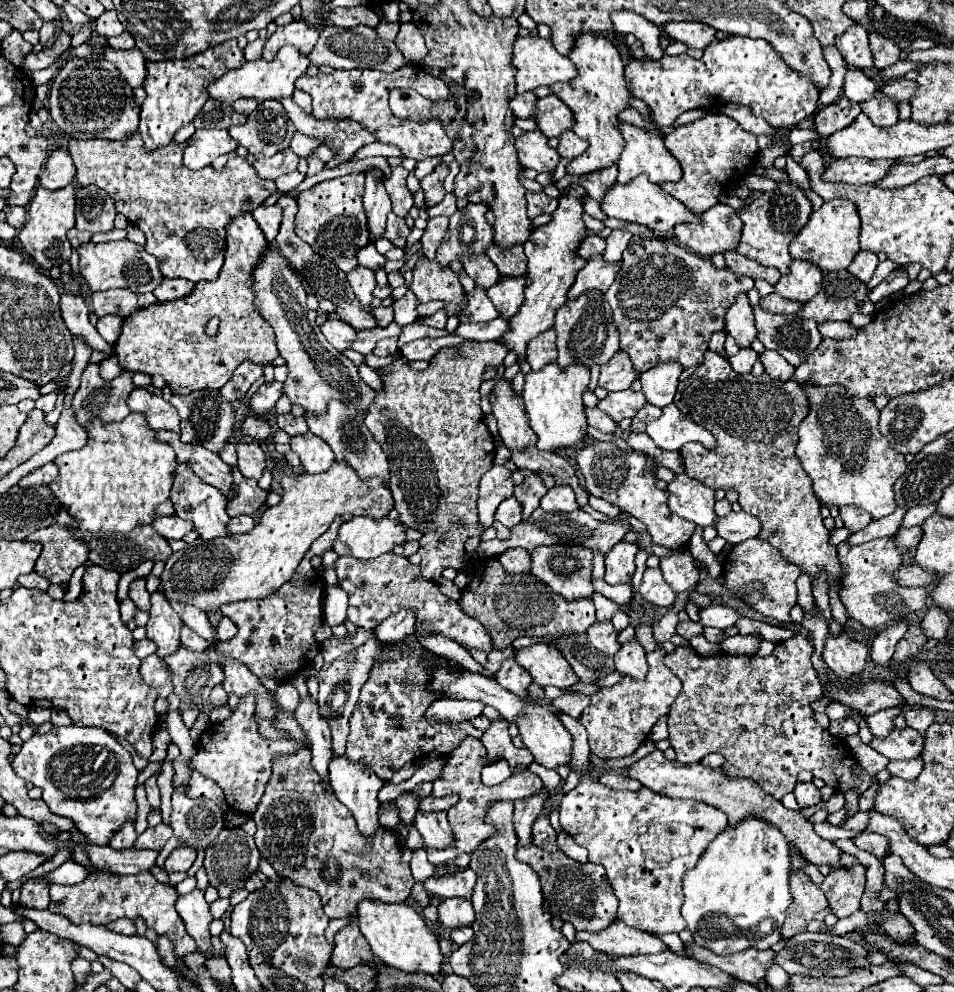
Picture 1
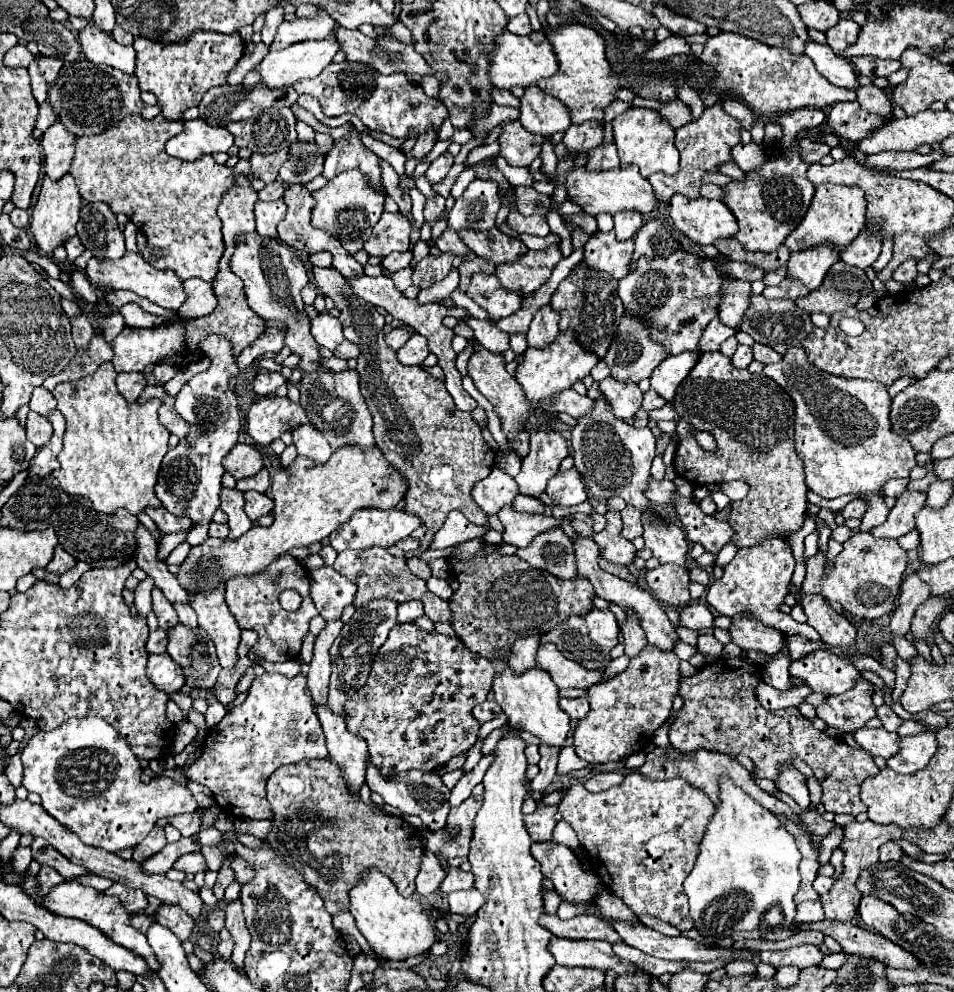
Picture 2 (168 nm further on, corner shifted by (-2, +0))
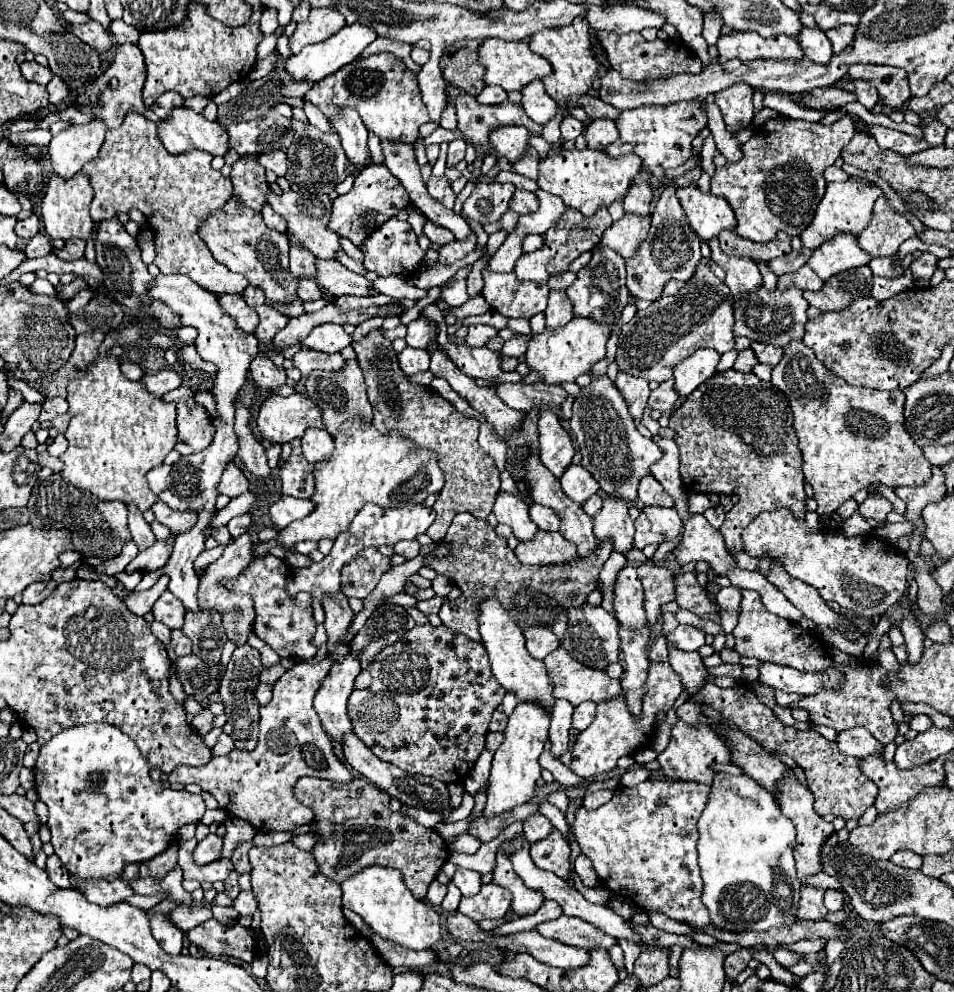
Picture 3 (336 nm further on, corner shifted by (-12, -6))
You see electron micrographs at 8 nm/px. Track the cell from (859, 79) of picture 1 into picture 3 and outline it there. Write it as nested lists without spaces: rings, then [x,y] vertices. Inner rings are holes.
[[[803,28],[803,32],[799,34],[799,46],[803,48],[805,56],[817,64],[829,64],[833,50],[831,50],[831,42],[827,40],[825,32],[821,30],[811,30],[811,28]]]

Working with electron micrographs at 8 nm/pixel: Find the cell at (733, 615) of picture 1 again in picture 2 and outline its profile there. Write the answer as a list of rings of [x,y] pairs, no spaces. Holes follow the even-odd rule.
[[[693,602],[685,608],[679,608],[679,626],[691,628],[691,630],[703,630],[713,628],[713,614],[705,604]]]

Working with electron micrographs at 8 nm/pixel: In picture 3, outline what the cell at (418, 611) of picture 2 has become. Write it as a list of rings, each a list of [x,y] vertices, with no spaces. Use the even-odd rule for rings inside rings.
[[[435,596],[435,598],[431,598],[431,600],[421,600],[421,602],[417,602],[415,608],[417,608],[419,612],[423,612],[425,616],[429,616],[429,614],[439,614],[439,608],[441,608],[443,602],[445,602],[443,598]]]

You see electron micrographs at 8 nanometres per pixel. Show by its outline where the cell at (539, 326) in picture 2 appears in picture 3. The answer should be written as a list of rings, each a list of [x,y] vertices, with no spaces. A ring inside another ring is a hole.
[[[553,290],[549,294],[549,304],[545,308],[545,324],[547,324],[547,330],[557,330],[557,328],[563,328],[571,318],[573,318],[573,312],[571,312],[571,302],[567,298],[565,292],[559,292],[559,290]]]

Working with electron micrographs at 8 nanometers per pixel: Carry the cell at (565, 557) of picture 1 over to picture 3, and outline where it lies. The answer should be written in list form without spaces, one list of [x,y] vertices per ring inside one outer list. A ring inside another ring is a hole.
[[[543,532],[533,538],[533,542],[519,544],[515,548],[517,558],[531,566],[551,566],[551,564],[571,564],[577,560],[575,546],[565,540],[559,532]]]

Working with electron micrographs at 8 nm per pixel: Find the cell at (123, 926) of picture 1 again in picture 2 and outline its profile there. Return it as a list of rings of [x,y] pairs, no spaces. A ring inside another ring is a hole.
[[[135,914],[133,918],[131,918],[131,924],[139,930],[139,932],[147,932],[147,928],[151,926],[155,922],[155,916],[145,916],[145,914]]]

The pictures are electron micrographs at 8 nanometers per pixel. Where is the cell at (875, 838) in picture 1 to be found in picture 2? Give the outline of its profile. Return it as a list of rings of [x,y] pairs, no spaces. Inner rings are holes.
[[[887,842],[887,844],[881,846],[881,858],[879,858],[879,860],[881,860],[881,862],[889,862],[889,860],[899,862],[903,854],[905,854],[905,852],[903,852],[903,848],[901,848],[899,844],[895,844],[895,842]]]

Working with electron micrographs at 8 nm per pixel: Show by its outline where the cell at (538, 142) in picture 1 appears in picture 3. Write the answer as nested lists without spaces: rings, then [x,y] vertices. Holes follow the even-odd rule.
[[[505,126],[491,134],[495,150],[505,156],[509,162],[521,160],[529,150],[529,130],[525,126]]]

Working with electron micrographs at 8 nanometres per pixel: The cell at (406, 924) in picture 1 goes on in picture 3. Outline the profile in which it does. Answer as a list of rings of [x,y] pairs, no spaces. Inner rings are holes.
[[[369,866],[357,876],[345,880],[343,888],[343,908],[357,912],[375,934],[383,940],[391,940],[407,950],[433,948],[441,940],[439,914],[427,906],[423,900],[413,898],[413,894],[403,884],[401,872],[383,866]]]

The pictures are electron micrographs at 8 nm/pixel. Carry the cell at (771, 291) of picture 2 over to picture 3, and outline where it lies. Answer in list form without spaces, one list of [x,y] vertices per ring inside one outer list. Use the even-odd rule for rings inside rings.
[[[801,266],[801,270],[797,270],[793,274],[785,274],[785,278],[777,280],[777,288],[781,292],[787,290],[789,286],[819,292],[823,288],[823,282],[821,282],[821,278],[817,278],[817,274],[813,274],[813,270],[809,270],[809,266]]]

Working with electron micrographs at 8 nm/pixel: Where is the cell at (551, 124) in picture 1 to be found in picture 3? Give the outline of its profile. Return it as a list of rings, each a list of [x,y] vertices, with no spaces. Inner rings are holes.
[[[533,80],[529,86],[525,86],[525,90],[521,90],[521,94],[523,94],[521,106],[525,108],[527,116],[533,122],[545,126],[551,118],[557,116],[557,112],[559,112],[557,102],[553,98],[549,98],[549,94],[545,94],[541,80]]]

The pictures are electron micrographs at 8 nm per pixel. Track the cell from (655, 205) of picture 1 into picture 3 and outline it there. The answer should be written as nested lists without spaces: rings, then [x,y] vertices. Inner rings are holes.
[[[563,150],[559,154],[549,152],[547,160],[541,160],[537,184],[541,190],[559,196],[569,208],[593,216],[599,206],[611,206],[613,202],[627,196],[633,180],[641,172],[641,160],[635,154],[625,154],[625,158],[609,158],[601,150]]]

